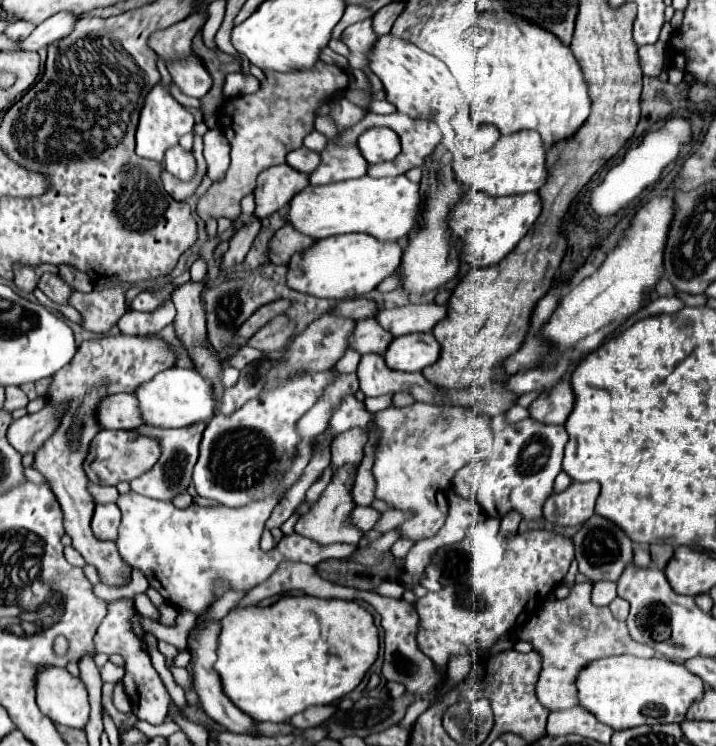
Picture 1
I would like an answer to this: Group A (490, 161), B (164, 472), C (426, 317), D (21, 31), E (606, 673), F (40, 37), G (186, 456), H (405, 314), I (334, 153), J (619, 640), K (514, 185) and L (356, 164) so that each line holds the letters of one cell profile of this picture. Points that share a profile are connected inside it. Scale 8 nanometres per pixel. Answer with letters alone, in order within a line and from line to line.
A K
B G
C H
D
E
F
I L
J

